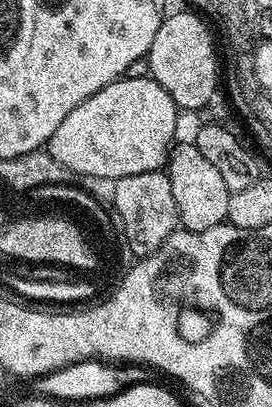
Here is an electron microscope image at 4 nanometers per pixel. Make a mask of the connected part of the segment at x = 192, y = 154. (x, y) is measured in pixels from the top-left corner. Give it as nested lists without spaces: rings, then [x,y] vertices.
[[[193,142],[173,145],[164,171],[172,182],[172,198],[176,198],[179,225],[187,232],[212,230],[212,226],[227,223],[228,198],[230,191],[224,186],[224,177],[218,173],[212,162],[207,162],[204,154],[196,150]]]

